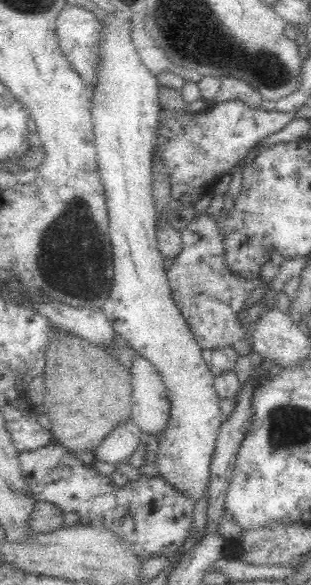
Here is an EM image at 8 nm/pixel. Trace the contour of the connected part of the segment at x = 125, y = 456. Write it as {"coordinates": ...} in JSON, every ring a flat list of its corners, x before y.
{"coordinates":[[130,420,126,425,114,428,113,432,99,444,95,456,108,464,128,462,140,446,140,436,140,430]]}

